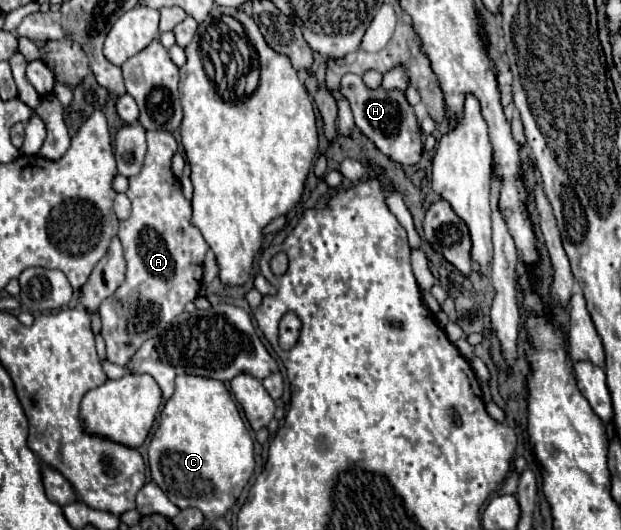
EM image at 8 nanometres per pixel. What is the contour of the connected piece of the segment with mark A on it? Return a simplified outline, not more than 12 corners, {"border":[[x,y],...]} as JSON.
{"border":[[147,131],[119,223],[127,277],[103,301],[107,359],[125,367],[195,301],[209,251]]}

